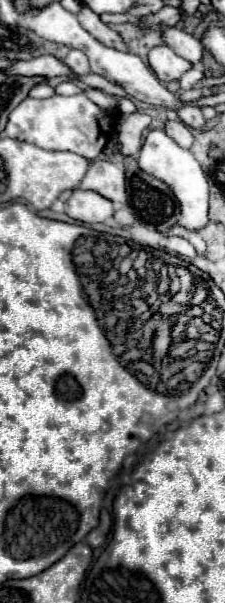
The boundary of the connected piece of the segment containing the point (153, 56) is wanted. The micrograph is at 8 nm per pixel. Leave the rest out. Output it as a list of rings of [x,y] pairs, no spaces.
[[[159,45],[149,51],[149,65],[161,81],[177,81],[187,69],[191,69],[191,63],[175,55],[167,45]]]

